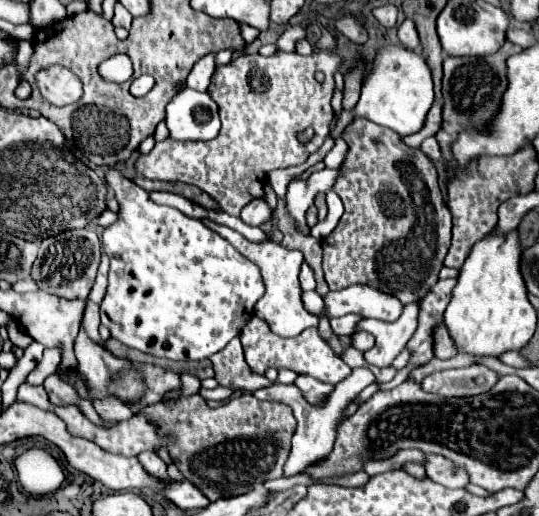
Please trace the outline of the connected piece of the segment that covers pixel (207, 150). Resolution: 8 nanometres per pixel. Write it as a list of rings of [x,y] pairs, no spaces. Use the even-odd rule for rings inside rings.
[[[275,51],[271,57],[261,57],[259,53],[239,55],[227,65],[219,65],[213,73],[209,95],[219,105],[223,123],[221,133],[211,141],[177,141],[171,137],[157,141],[147,155],[139,155],[139,159],[135,161],[135,171],[147,179],[191,183],[211,195],[225,213],[239,215],[245,203],[261,199],[265,195],[263,187],[267,183],[269,171],[301,165],[323,145],[333,119],[331,99],[335,91],[335,73],[339,71],[341,63],[343,59],[335,51],[317,51],[311,55]],[[307,127],[313,127],[315,133],[307,143],[301,143],[297,137]]]

